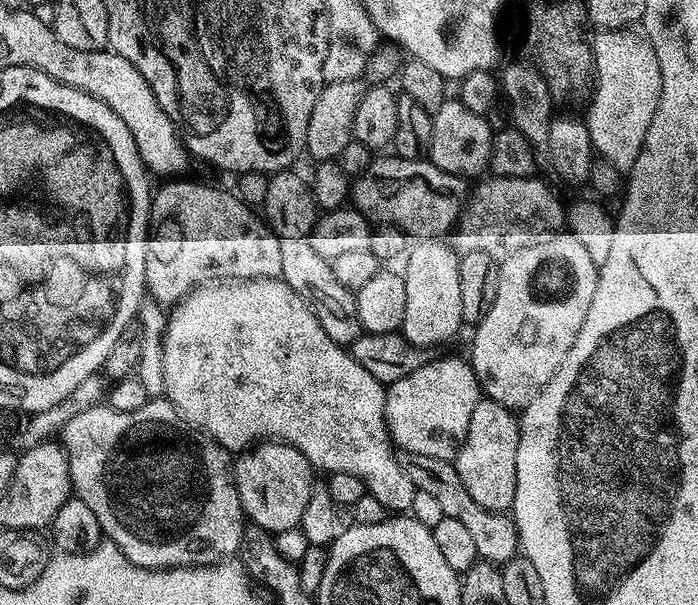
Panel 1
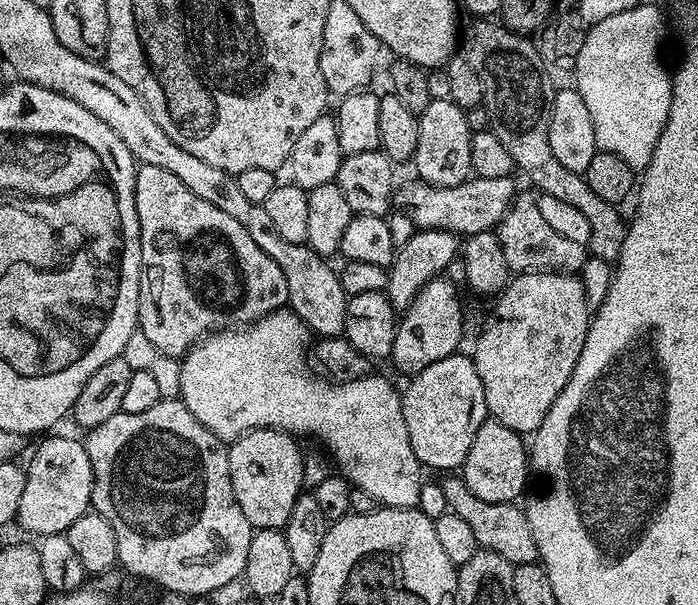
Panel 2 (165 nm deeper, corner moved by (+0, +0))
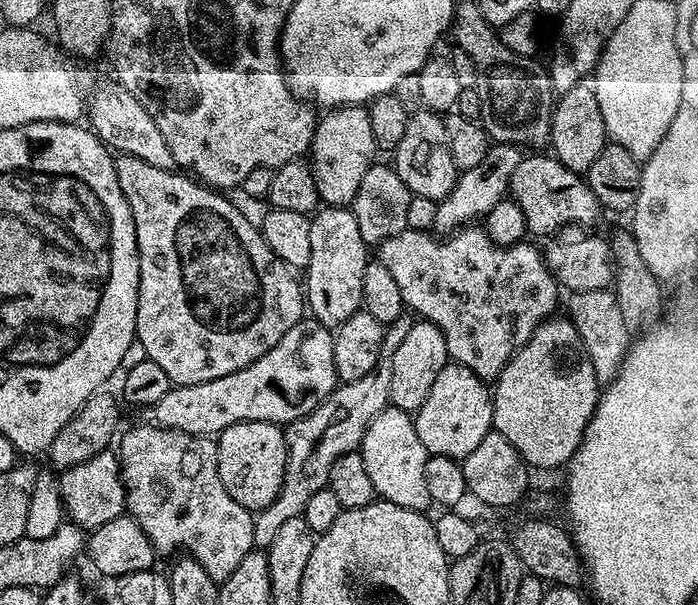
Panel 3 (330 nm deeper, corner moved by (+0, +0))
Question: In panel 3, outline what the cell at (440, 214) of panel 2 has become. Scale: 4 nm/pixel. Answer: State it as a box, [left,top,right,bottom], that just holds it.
[510,155,602,238]

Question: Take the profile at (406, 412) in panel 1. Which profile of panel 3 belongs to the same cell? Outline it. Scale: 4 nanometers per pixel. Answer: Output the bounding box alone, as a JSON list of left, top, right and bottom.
[414,362,492,461]

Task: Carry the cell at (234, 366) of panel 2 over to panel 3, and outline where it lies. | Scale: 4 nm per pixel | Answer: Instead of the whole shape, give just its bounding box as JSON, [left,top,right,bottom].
[358,406,432,512]

